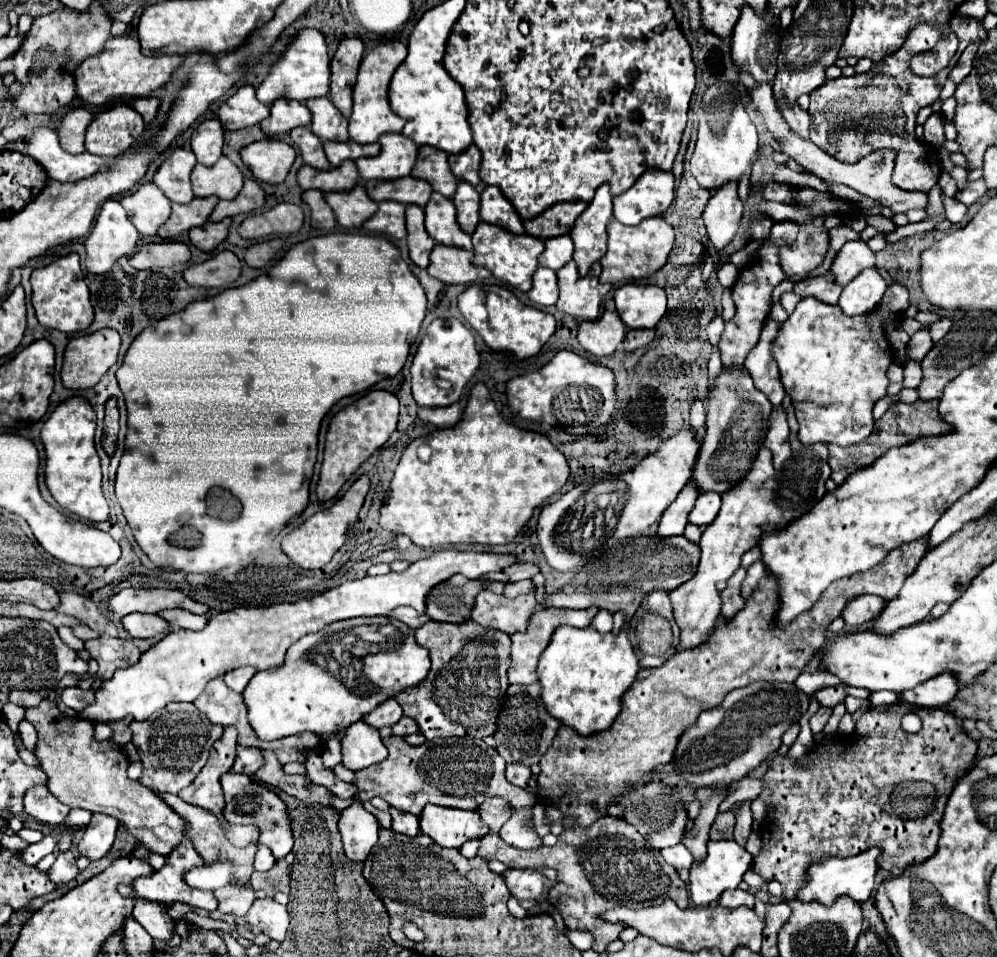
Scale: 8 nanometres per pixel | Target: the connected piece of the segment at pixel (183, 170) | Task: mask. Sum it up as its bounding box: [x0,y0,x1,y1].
[154,147,196,203]

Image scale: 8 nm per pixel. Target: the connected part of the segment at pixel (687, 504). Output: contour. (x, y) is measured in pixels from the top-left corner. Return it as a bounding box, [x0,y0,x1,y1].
[658,483,700,537]

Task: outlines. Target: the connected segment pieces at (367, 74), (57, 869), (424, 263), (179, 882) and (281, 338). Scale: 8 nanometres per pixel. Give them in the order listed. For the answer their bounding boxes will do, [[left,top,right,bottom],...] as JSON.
[[350,43,408,143],[48,850,78,885],[406,205,434,269],[134,839,218,911],[116,231,426,573]]

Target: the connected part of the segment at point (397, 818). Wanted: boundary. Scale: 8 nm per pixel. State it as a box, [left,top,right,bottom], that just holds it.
[390,807,420,837]

